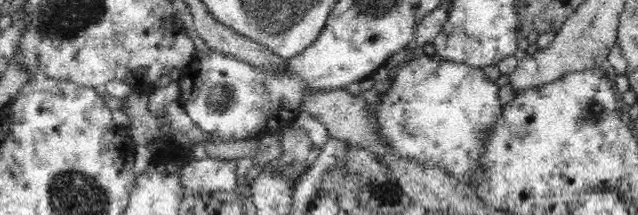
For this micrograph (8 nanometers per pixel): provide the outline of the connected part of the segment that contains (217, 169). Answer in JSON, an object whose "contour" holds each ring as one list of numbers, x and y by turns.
{"contour":[[199,154,183,167,181,183,186,193,193,195,215,195,221,191,234,191,237,174,235,160,221,161]]}

